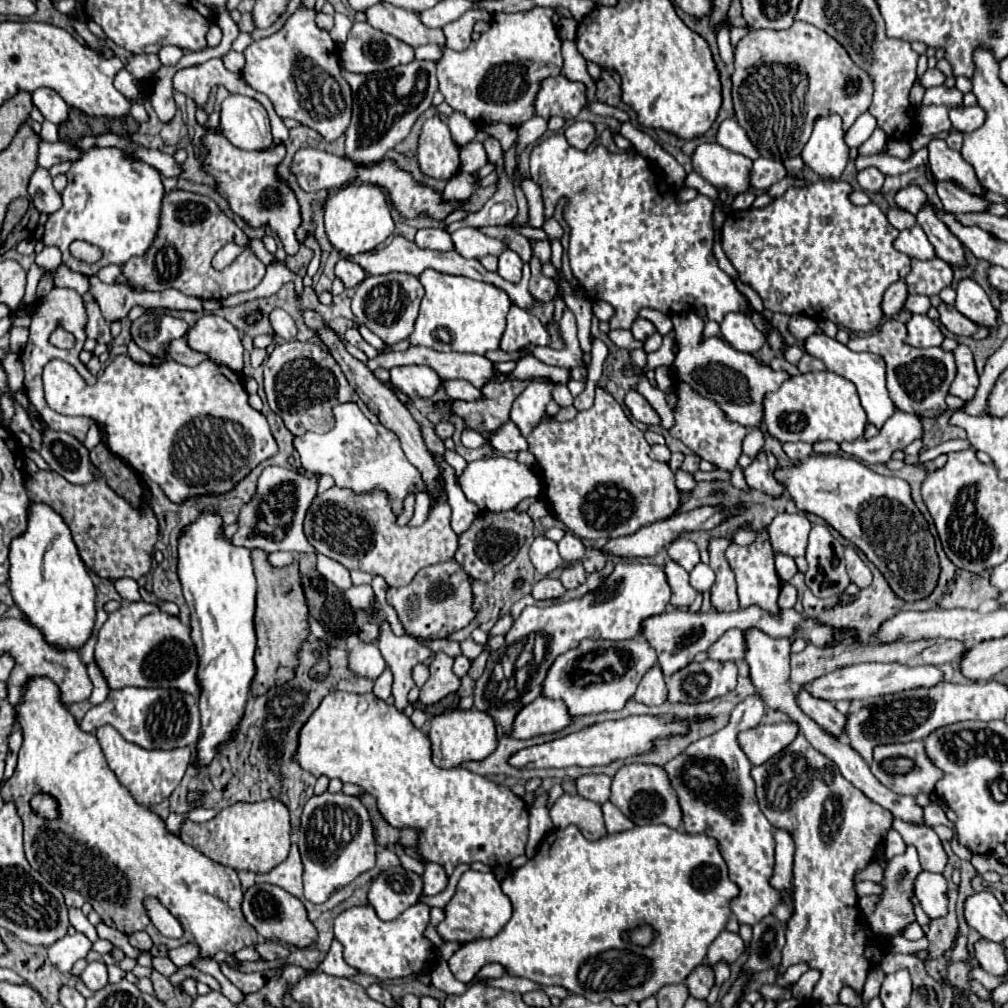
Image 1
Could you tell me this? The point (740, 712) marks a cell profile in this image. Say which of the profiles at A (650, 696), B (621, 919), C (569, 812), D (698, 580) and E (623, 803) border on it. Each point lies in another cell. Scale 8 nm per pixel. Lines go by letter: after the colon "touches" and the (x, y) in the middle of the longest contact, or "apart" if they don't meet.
A: apart
B: touches (723, 858)
C: apart
D: apart
E: touches (675, 794)

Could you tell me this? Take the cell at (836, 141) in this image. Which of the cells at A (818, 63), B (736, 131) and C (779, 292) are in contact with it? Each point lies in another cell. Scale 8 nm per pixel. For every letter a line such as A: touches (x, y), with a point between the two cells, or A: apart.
A: touches (816, 120)
B: apart
C: touches (832, 179)

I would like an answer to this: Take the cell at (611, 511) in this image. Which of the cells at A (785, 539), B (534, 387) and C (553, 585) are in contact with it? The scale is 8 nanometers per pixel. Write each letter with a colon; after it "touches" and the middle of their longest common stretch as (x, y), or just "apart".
A: apart
B: touches (534, 426)
C: apart

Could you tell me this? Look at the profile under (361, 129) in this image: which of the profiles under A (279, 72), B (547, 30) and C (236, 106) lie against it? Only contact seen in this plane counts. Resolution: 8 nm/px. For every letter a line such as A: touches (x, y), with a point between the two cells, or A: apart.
A: touches (350, 91)
B: touches (436, 76)
C: apart

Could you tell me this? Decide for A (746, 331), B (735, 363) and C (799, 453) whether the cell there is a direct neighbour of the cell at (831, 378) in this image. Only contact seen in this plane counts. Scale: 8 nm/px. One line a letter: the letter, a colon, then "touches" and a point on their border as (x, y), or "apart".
A: apart
B: touches (765, 396)
C: touches (798, 441)

